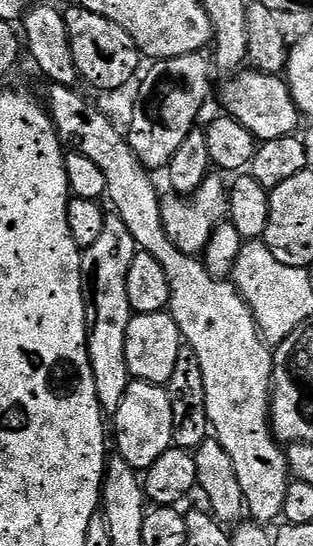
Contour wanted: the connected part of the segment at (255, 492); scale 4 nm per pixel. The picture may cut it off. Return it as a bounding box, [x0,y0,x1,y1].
[46,85,290,524]

